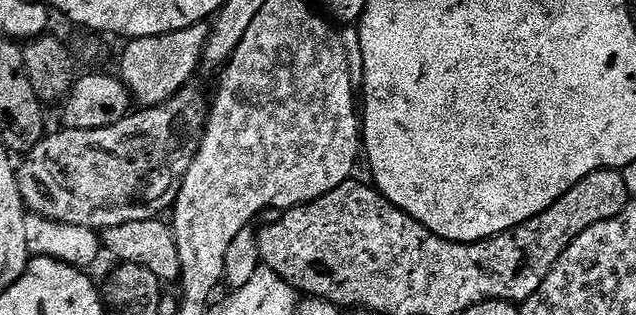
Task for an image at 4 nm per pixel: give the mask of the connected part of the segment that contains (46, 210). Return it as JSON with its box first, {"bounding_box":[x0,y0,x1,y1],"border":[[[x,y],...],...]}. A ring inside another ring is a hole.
{"bounding_box":[18,88,209,232],"border":[[[184,88],[180,90],[168,102],[163,102],[159,106],[136,109],[134,112],[128,113],[126,118],[121,119],[117,124],[113,124],[112,126],[93,128],[92,130],[59,128],[56,134],[48,133],[32,150],[26,151],[24,158],[27,159],[23,163],[21,161],[18,163],[19,191],[23,197],[23,205],[27,207],[30,213],[40,214],[42,218],[48,218],[54,222],[73,224],[74,226],[84,226],[96,232],[102,232],[121,224],[133,224],[141,220],[156,220],[160,216],[163,216],[163,213],[166,215],[174,207],[179,195],[179,185],[183,182],[185,172],[189,172],[189,164],[193,164],[193,156],[199,150],[199,141],[203,138],[204,128],[207,127],[207,118],[209,115],[208,99],[203,99],[201,91],[191,89]]]}

